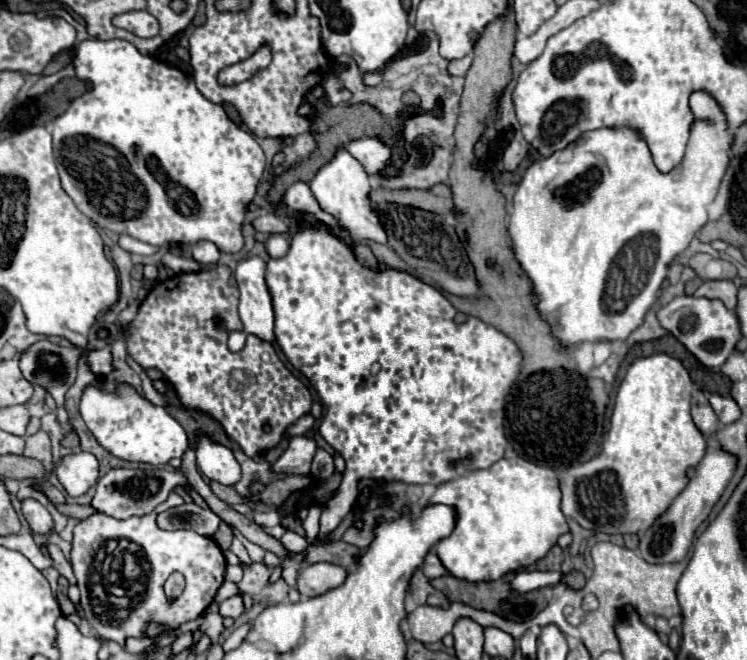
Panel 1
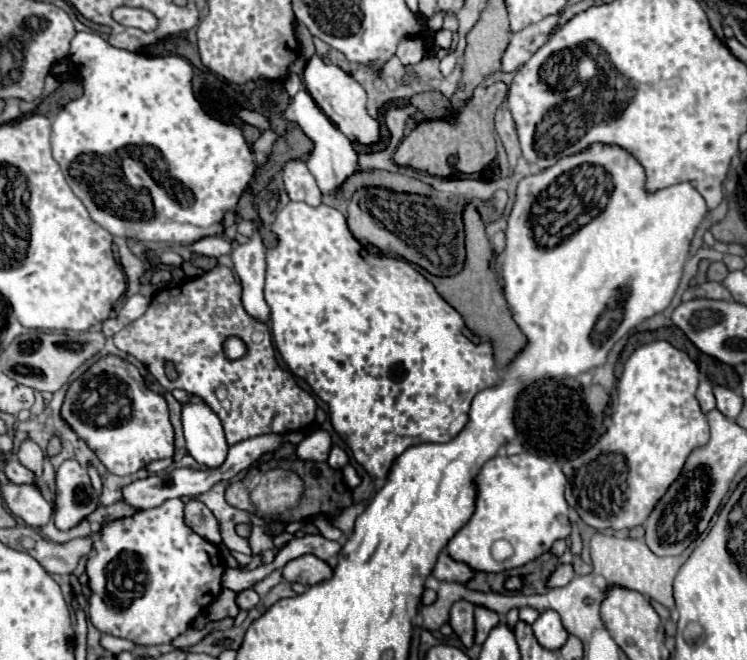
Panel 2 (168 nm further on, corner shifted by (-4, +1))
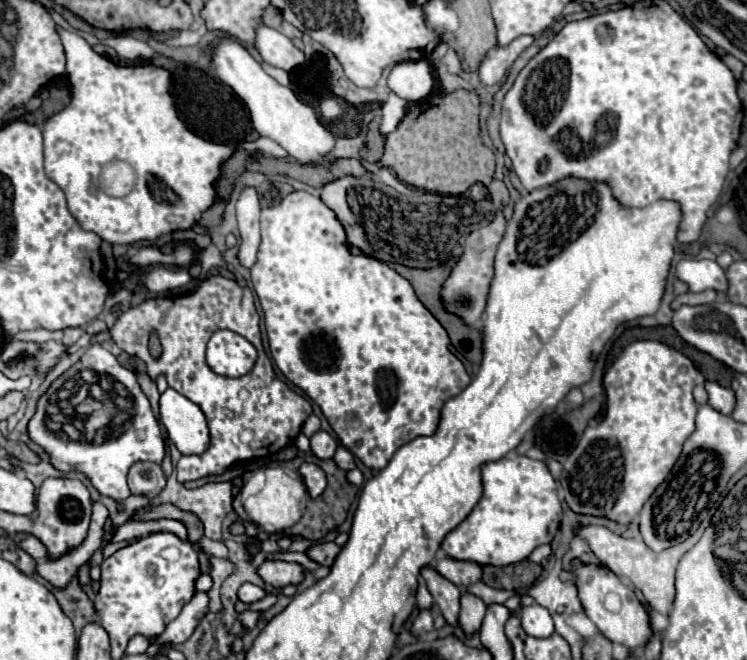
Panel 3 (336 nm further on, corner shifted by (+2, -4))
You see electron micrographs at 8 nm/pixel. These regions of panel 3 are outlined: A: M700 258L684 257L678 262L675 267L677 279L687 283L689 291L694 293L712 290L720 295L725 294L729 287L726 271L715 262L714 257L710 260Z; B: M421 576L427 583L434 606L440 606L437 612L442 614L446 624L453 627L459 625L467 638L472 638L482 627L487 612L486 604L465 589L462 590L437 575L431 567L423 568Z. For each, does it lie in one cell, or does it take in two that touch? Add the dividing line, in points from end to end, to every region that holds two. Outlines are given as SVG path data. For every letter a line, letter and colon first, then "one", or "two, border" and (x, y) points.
A: one
B: two, border (462, 590), (459, 599), (459, 624)

